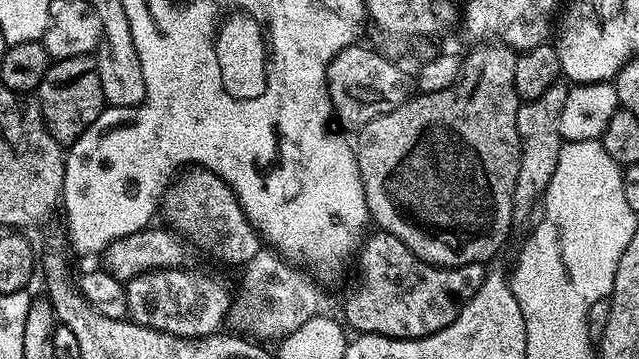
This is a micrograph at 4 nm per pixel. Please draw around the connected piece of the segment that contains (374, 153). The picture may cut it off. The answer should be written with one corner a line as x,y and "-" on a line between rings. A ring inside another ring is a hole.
483,42
459,65
459,76
445,90
412,95
389,114
358,129
355,161
365,190
367,214
380,229
405,242
417,258
438,268
486,265
500,255
515,220
515,187
519,169
517,110
520,98
513,86
516,49

